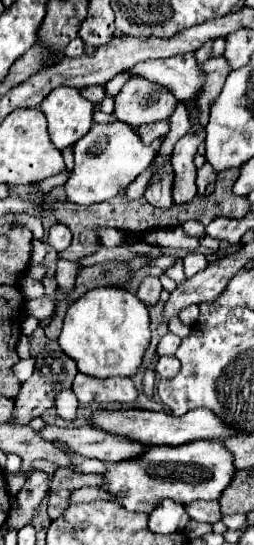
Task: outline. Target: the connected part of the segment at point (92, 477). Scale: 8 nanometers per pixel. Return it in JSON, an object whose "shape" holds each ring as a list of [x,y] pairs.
{"shape":[[[58,468],[50,484],[50,500],[48,500],[50,518],[56,520],[58,516],[62,516],[62,512],[68,508],[68,496],[72,490],[78,490],[84,486],[96,486],[102,482],[104,480],[100,474],[80,474],[68,468]]]}

